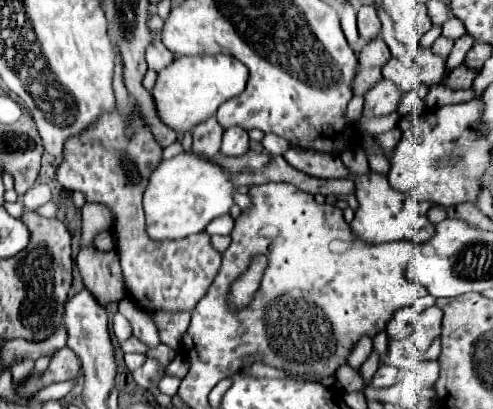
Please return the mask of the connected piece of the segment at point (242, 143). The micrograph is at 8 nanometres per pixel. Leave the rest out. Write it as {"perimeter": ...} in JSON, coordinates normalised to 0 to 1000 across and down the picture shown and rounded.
{"perimeter":[[[471,308],[454,318],[454,342],[450,342],[450,372],[462,381],[487,381],[495,372],[503,372],[503,318],[487,313],[487,308]]]}

